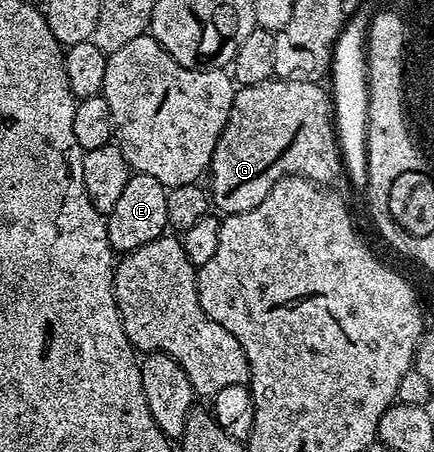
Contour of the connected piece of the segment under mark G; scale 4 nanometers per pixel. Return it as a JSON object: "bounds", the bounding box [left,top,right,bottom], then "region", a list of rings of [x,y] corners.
{"bounds":[208,77,343,216],"region":[[[277,77],[268,81],[260,81],[260,85],[248,85],[247,87],[238,87],[234,93],[232,101],[232,109],[228,113],[228,121],[224,125],[224,129],[220,133],[220,137],[216,141],[216,149],[212,153],[212,161],[208,168],[208,194],[212,200],[213,206],[217,208],[223,216],[235,215],[236,213],[248,213],[248,209],[256,209],[256,205],[260,205],[260,201],[264,201],[264,197],[268,197],[268,193],[272,193],[272,185],[276,185],[276,181],[280,181],[285,175],[303,175],[306,179],[311,179],[313,183],[319,185],[330,185],[334,178],[343,174],[342,157],[339,154],[338,137],[335,135],[334,108],[332,106],[331,92],[327,90],[323,84],[318,81],[309,79],[279,79]]]}

